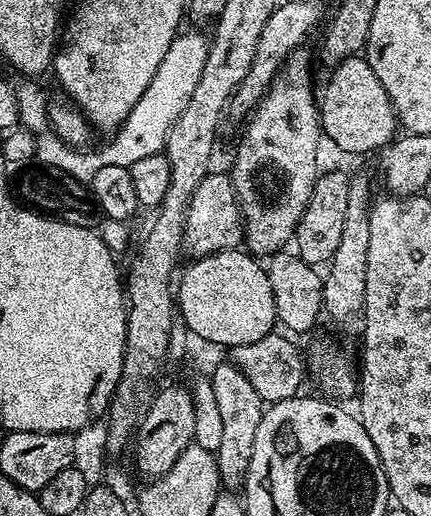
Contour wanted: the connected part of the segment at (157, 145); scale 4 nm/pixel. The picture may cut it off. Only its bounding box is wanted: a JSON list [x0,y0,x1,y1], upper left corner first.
[96,32,209,170]

